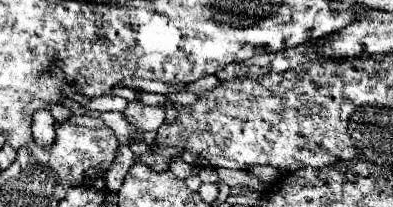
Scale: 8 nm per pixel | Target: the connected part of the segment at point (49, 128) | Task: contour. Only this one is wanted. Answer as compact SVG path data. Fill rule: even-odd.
M38 109L32 117L32 137L40 145L52 145L54 141L54 117L46 109Z

